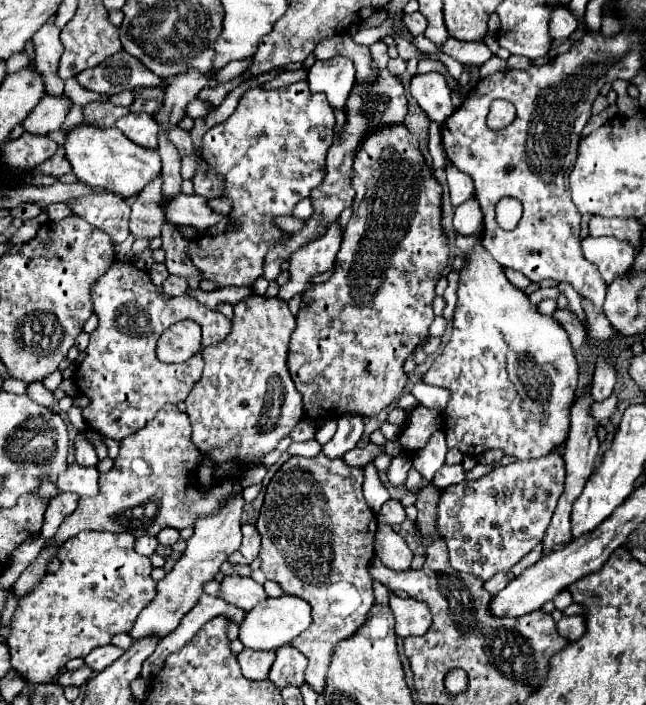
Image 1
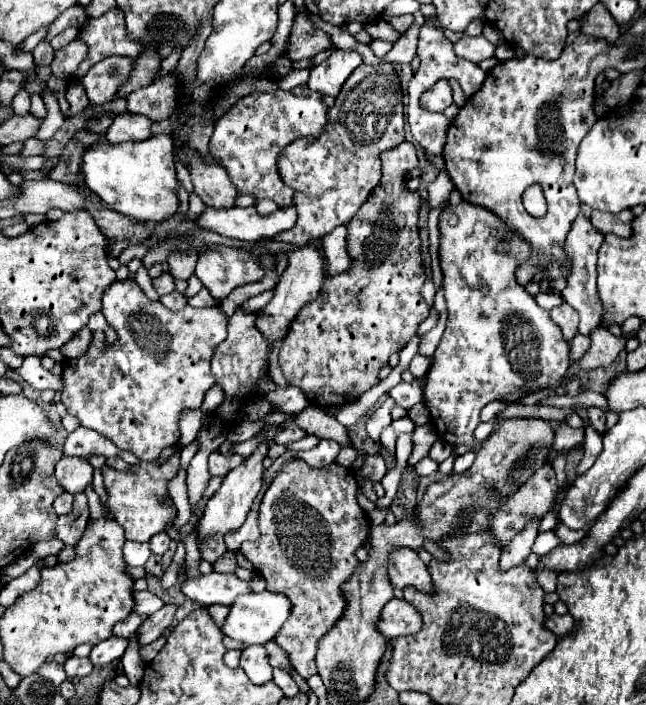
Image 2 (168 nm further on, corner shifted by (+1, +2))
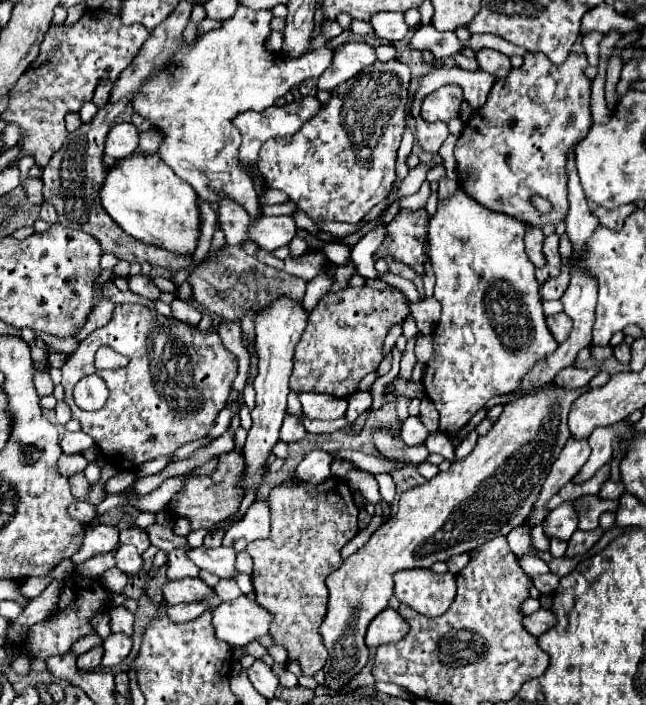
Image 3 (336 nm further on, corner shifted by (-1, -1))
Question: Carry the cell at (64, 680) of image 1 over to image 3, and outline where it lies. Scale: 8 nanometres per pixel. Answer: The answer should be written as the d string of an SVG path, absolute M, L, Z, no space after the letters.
M97 645L97 647L93 647L87 653L77 657L77 667L81 671L93 671L93 669L97 669L101 665L101 657L103 657L103 647Z

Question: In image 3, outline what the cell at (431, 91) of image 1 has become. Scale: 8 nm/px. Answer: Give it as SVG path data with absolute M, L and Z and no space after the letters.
M443 85L437 91L423 97L419 115L427 123L435 123L435 121L449 123L451 119L459 117L461 103L463 103L461 87L459 85Z

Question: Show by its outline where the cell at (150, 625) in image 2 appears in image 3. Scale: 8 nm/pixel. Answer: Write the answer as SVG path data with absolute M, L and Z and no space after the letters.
M195 601L195 603L181 603L181 605L175 605L175 607L169 607L167 609L167 615L171 621L177 621L177 623L183 623L183 621L191 621L191 619L197 619L203 611L209 609L209 603L207 601Z

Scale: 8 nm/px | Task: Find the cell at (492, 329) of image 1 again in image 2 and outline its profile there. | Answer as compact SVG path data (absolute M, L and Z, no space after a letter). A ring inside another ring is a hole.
M461 202L445 210L439 218L439 230L439 258L449 318L445 334L433 354L433 366L427 374L423 402L431 412L431 422L439 434L439 440L449 442L451 446L467 444L473 452L479 452L481 444L475 442L473 432L481 422L479 414L483 406L515 392L533 392L533 388L559 388L571 366L569 344L563 340L561 328L553 324L549 312L537 306L535 298L515 282L515 268L531 256L529 245L517 232L501 224L493 212L469 202ZM504 239L509 243L508 248L506 252L498 253L498 245Z

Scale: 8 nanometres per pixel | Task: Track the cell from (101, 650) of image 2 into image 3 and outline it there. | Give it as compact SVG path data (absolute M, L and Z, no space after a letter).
M111 633L103 641L103 649L105 649L105 655L103 655L101 665L113 667L113 665L121 663L129 655L129 651L131 651L131 637L125 635L125 633Z

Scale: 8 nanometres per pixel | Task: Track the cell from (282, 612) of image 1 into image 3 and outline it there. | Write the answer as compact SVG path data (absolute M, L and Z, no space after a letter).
M245 595L217 605L211 615L215 637L231 647L247 645L265 635L271 623L271 615Z

